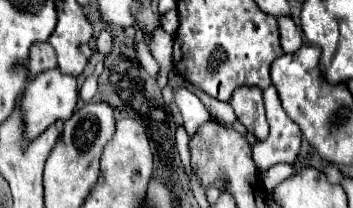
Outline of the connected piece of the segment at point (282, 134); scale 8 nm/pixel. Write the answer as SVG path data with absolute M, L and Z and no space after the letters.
M272 84L264 90L264 104L266 104L266 118L270 124L270 134L268 138L252 146L254 164L260 170L268 170L272 164L278 162L290 162L290 164L296 162L300 154L302 132L284 112L278 92Z

